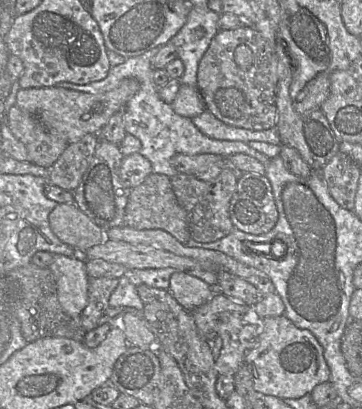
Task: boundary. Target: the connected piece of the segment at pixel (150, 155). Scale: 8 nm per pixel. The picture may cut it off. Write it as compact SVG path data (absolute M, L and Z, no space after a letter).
M156 46L145 53L126 58L119 65L111 66L108 75L99 81L78 85L70 82L58 82L55 86L66 89L101 93L116 88L120 82L128 77L136 78L140 83L138 92L126 103L123 108L123 123L127 133L137 137L141 141L140 154L146 157L152 164L152 172L173 177L178 173L171 163L176 154L196 155L212 153L230 157L236 153L245 153L259 160L265 168L269 165L270 158L251 148L246 142L217 140L203 134L193 123L191 118L177 114L171 104L164 102L159 96L159 86L153 79L155 68L152 66L152 58L159 52L162 46Z

